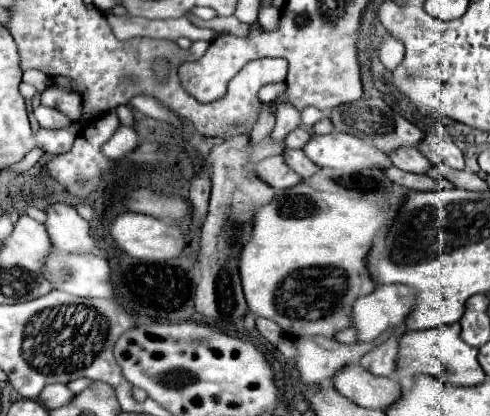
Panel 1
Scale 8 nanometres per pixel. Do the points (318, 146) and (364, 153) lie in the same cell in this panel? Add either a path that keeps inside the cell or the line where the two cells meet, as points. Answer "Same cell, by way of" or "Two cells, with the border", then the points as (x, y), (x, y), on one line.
Same cell, by way of (327, 147), (351, 152)

